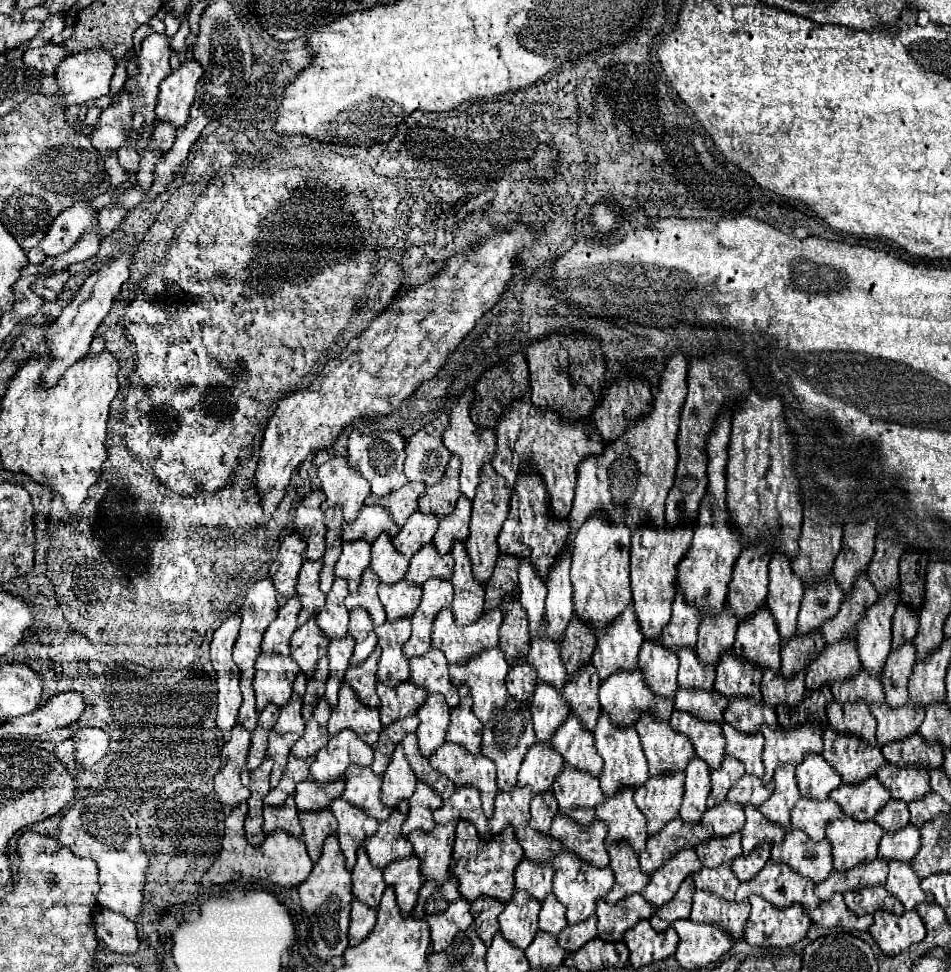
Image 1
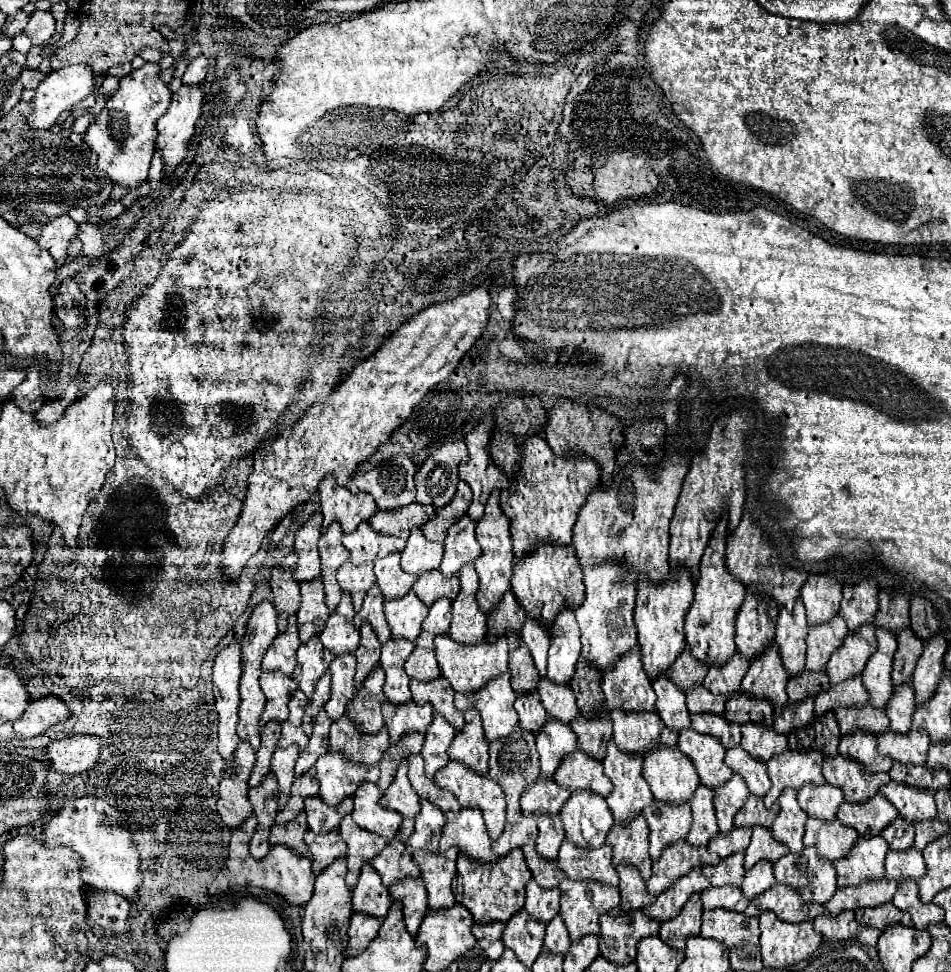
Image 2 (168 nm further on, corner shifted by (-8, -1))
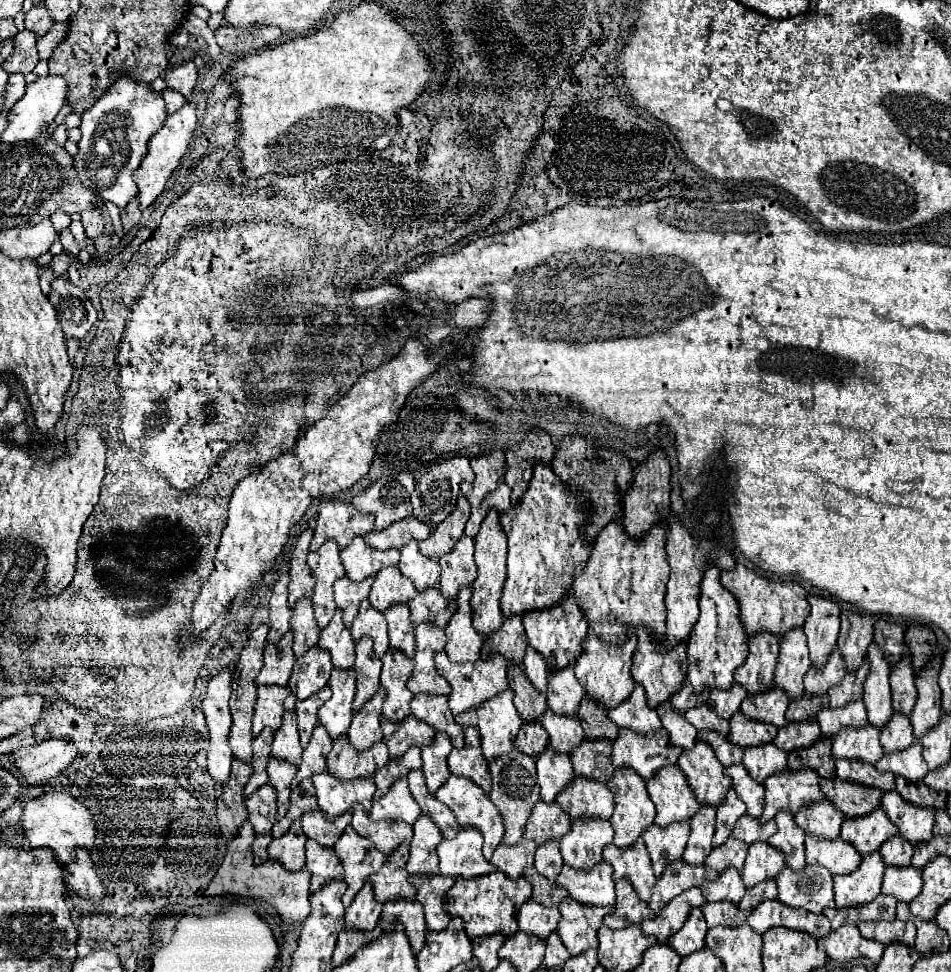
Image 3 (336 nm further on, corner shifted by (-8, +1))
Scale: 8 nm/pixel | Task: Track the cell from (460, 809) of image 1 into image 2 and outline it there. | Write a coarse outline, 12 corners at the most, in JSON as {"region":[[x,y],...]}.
{"region":[[477,808],[445,824],[439,852],[475,862],[497,860]]}

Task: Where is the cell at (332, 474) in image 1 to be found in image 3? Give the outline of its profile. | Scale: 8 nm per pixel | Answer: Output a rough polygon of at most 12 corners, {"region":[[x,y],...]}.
{"region":[[319,500],[309,550],[327,538],[341,548],[373,530],[373,516],[351,502]]}

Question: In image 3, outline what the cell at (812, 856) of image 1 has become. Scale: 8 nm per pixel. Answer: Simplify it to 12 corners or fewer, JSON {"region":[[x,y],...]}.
{"region":[[817,864],[785,866],[779,900],[821,914],[833,908],[833,876]]}

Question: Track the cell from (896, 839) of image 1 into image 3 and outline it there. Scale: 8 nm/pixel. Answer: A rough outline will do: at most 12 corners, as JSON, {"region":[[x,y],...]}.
{"region":[[887,866],[883,894],[911,902],[923,886],[921,868]]}

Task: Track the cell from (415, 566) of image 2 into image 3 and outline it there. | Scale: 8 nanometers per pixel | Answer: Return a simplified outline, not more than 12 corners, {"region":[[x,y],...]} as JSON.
{"region":[[417,542],[401,548],[399,570],[417,590],[439,584],[439,562],[425,558]]}

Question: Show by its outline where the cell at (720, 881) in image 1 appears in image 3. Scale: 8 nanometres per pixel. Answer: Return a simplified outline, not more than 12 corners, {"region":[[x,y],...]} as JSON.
{"region":[[705,902],[701,906],[707,926],[741,926],[733,902]]}

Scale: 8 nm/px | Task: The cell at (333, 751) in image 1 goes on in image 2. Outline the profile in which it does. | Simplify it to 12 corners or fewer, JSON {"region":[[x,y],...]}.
{"region":[[339,752],[317,760],[319,798],[327,806],[377,784],[379,768],[345,760]]}

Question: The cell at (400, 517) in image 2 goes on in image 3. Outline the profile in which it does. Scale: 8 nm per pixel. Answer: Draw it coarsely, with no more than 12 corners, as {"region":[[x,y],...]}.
{"region":[[403,518],[365,534],[371,548],[401,548],[431,534],[427,522]]}

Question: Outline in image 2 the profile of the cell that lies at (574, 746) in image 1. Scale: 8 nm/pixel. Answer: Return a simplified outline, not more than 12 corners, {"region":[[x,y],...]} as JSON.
{"region":[[579,750],[553,780],[569,792],[613,790],[601,762]]}

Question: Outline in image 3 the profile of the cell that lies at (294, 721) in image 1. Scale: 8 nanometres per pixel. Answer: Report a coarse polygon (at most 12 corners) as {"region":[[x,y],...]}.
{"region":[[295,710],[283,714],[271,756],[301,764]]}

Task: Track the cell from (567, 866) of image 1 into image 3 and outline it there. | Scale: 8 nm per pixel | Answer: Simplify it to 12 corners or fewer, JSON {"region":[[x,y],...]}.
{"region":[[559,906],[557,934],[575,956],[597,948],[597,930],[613,906]]}

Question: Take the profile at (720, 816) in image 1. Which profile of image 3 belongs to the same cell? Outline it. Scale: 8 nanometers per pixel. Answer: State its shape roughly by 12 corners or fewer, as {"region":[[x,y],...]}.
{"region":[[737,838],[711,850],[705,866],[741,870],[747,846]]}

